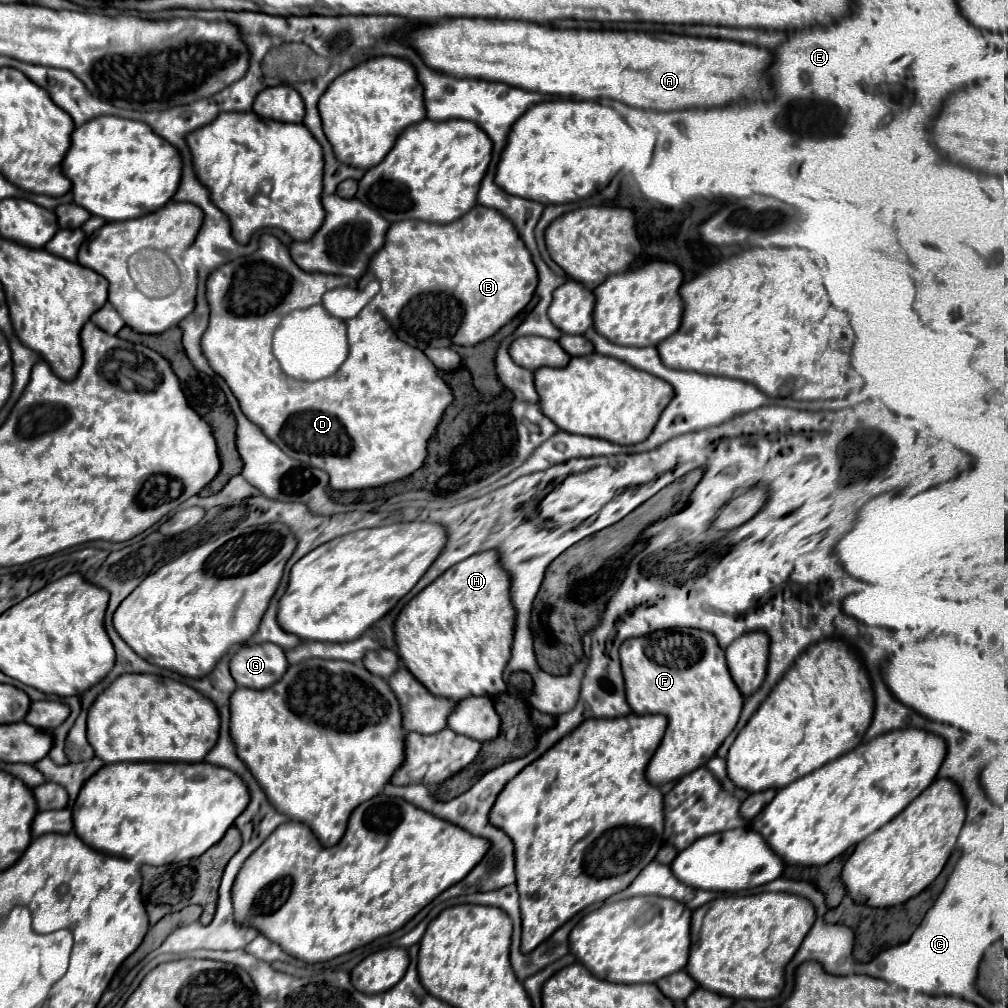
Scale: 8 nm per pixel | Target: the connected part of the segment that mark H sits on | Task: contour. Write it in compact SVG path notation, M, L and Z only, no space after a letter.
M496 551L476 553L446 573L442 573L434 583L420 591L394 621L394 643L396 653L412 677L432 691L436 697L452 699L454 703L474 697L474 695L498 695L506 691L502 671L510 659L514 611L510 603L510 577L500 567Z

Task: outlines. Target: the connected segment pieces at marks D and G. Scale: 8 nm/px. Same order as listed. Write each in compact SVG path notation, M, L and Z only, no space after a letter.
M262 235L258 249L248 257L224 263L220 271L212 271L206 283L206 299L210 305L210 325L202 335L202 351L210 367L228 383L236 395L242 413L256 423L268 439L272 439L286 455L302 463L324 469L330 475L332 489L368 489L380 487L412 475L426 459L426 443L442 419L444 409L452 403L450 387L438 377L436 367L416 347L400 341L388 321L372 311L362 309L360 315L348 319L350 355L336 375L320 381L298 381L288 377L276 361L270 339L280 319L296 309L307 309L322 303L322 295L330 287L346 287L348 277L306 273L288 255L288 247L274 235Z
M274 643L244 645L230 659L230 673L240 687L264 689L276 683L288 669L286 653Z

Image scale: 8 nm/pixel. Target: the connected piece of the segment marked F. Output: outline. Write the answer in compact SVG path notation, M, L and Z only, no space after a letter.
M668 629L668 631L654 631L646 637L626 639L620 647L620 661L622 673L626 681L626 699L634 713L660 713L668 717L666 735L656 749L656 755L650 759L646 767L646 779L660 787L664 783L676 781L698 767L706 765L724 743L724 739L734 731L744 697L740 695L738 687L734 685L730 671L726 667L724 651L720 649L714 635L698 629Z

